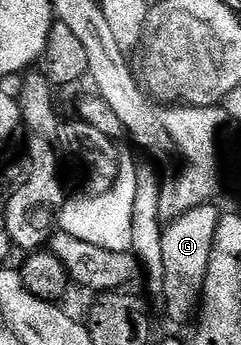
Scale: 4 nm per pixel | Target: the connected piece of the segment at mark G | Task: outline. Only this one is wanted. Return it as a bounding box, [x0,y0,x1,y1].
[162,202,222,322]

